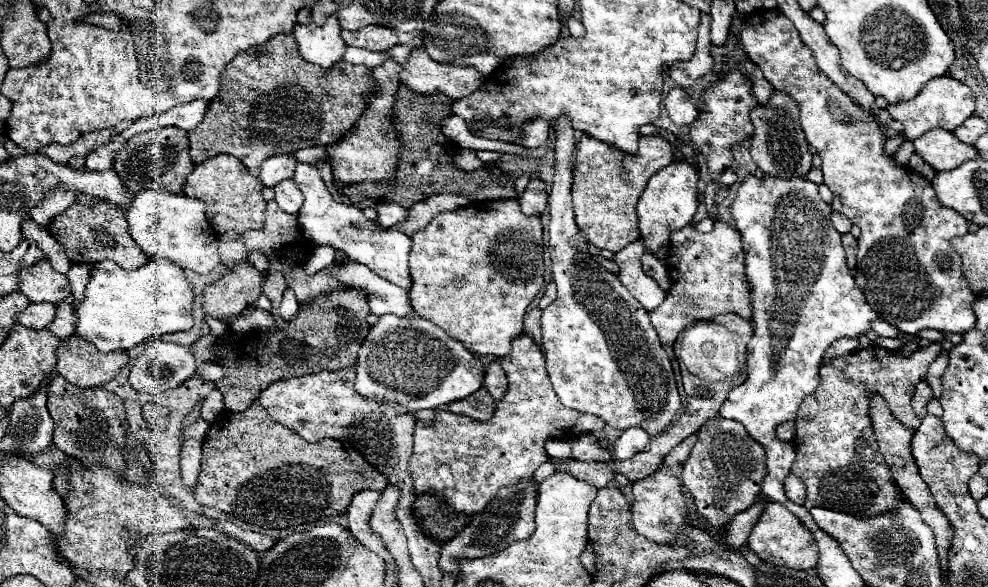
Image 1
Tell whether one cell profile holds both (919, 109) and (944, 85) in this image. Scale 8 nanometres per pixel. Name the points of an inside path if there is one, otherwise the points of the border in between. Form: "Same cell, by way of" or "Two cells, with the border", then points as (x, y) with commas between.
Same cell, by way of (930, 95)

